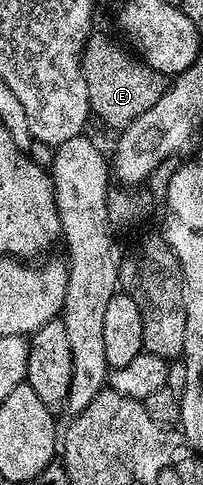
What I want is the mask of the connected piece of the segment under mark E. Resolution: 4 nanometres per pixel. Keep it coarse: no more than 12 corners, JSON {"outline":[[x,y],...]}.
{"outline":[[89,37],[80,59],[89,110],[114,131],[150,111],[165,74]]}

